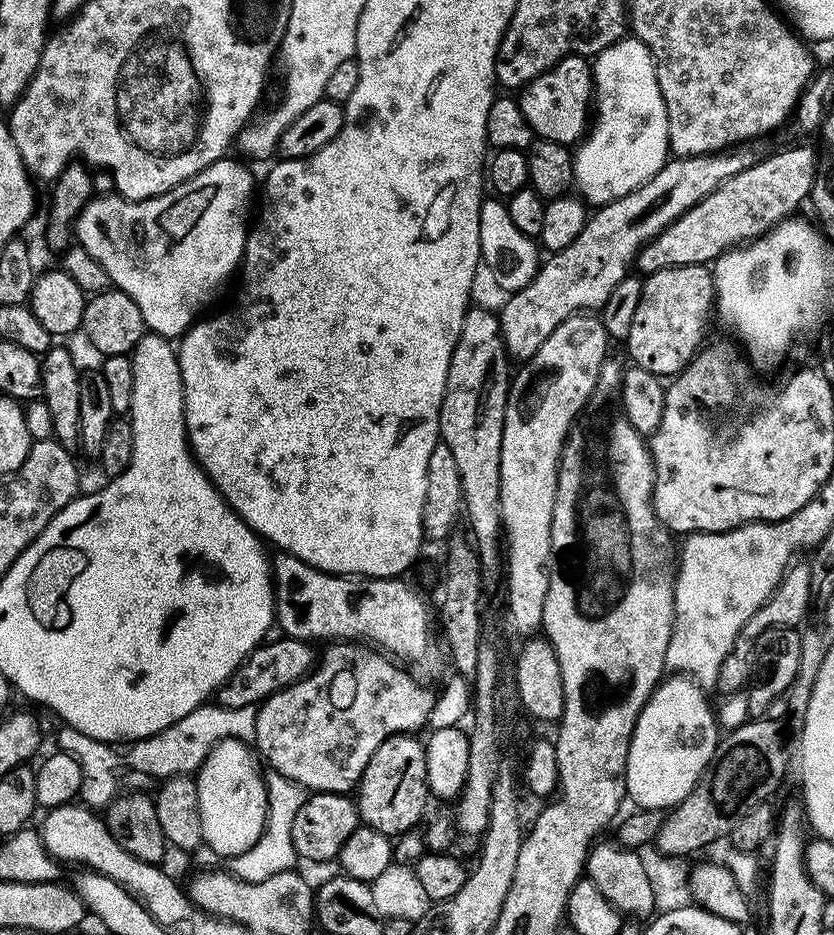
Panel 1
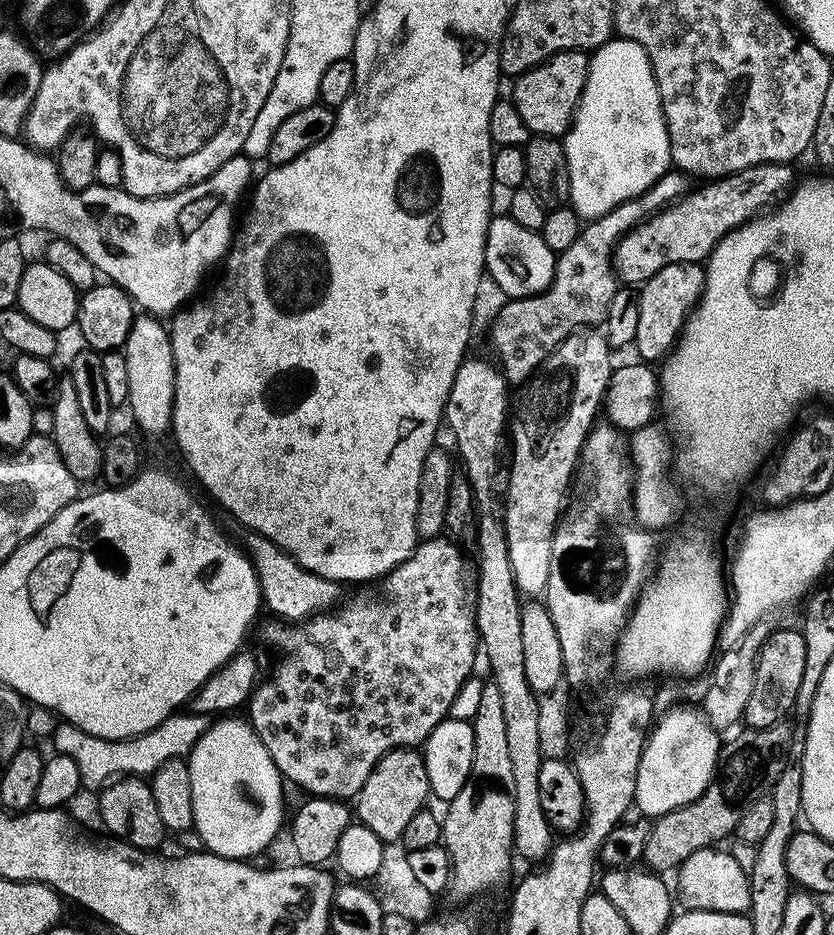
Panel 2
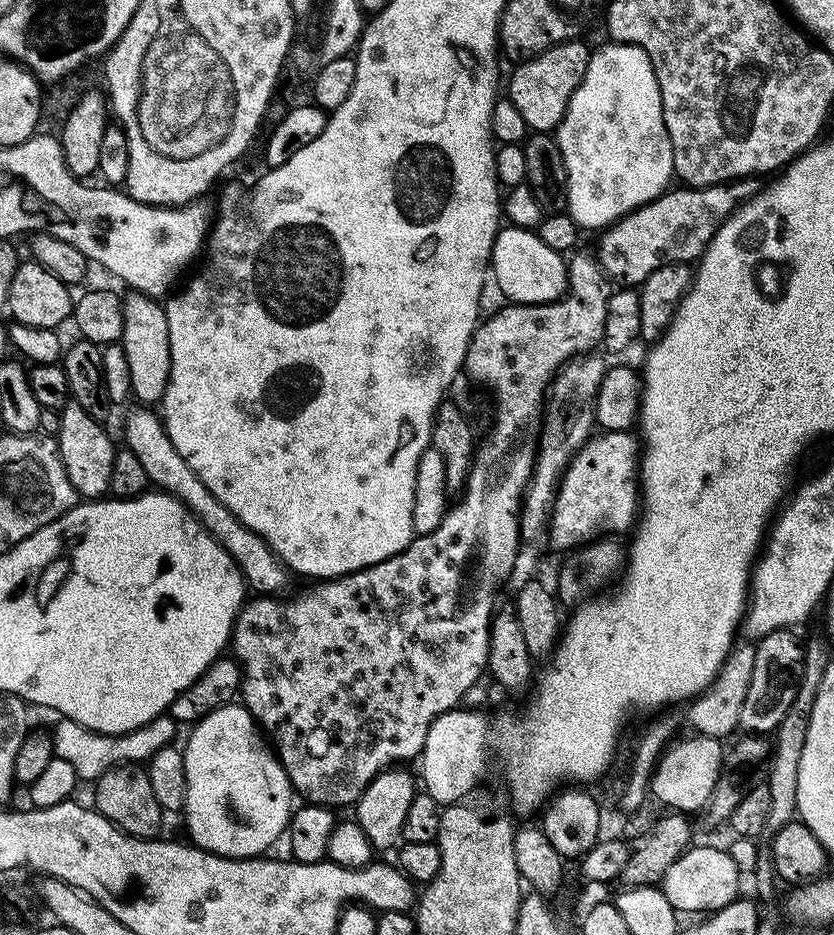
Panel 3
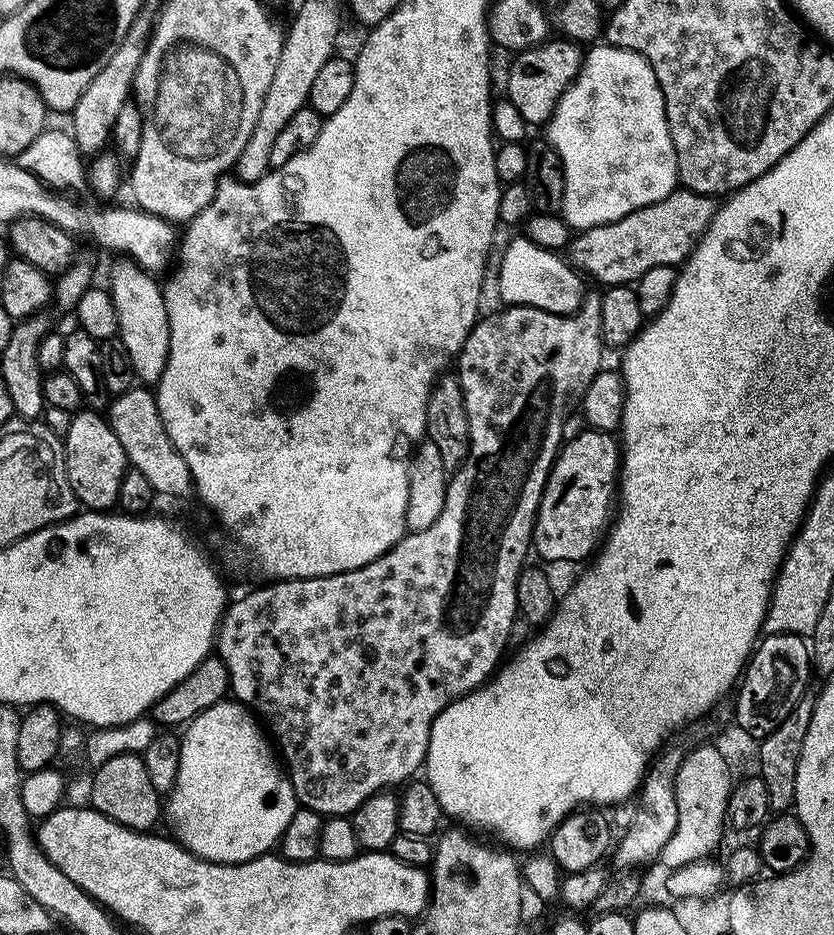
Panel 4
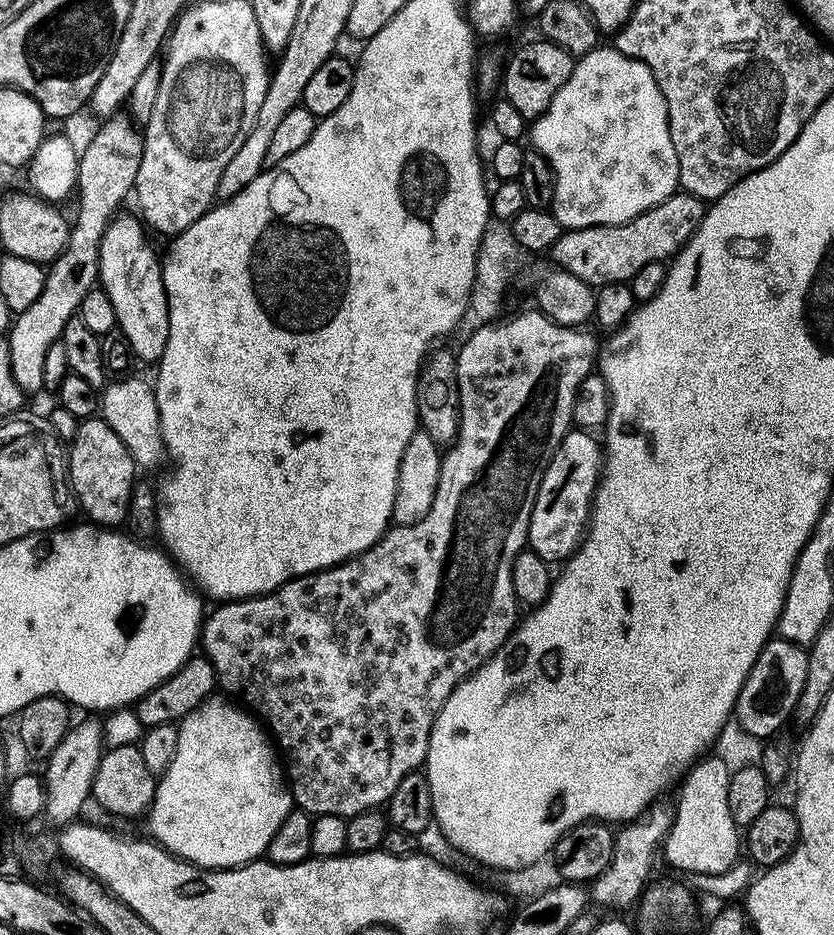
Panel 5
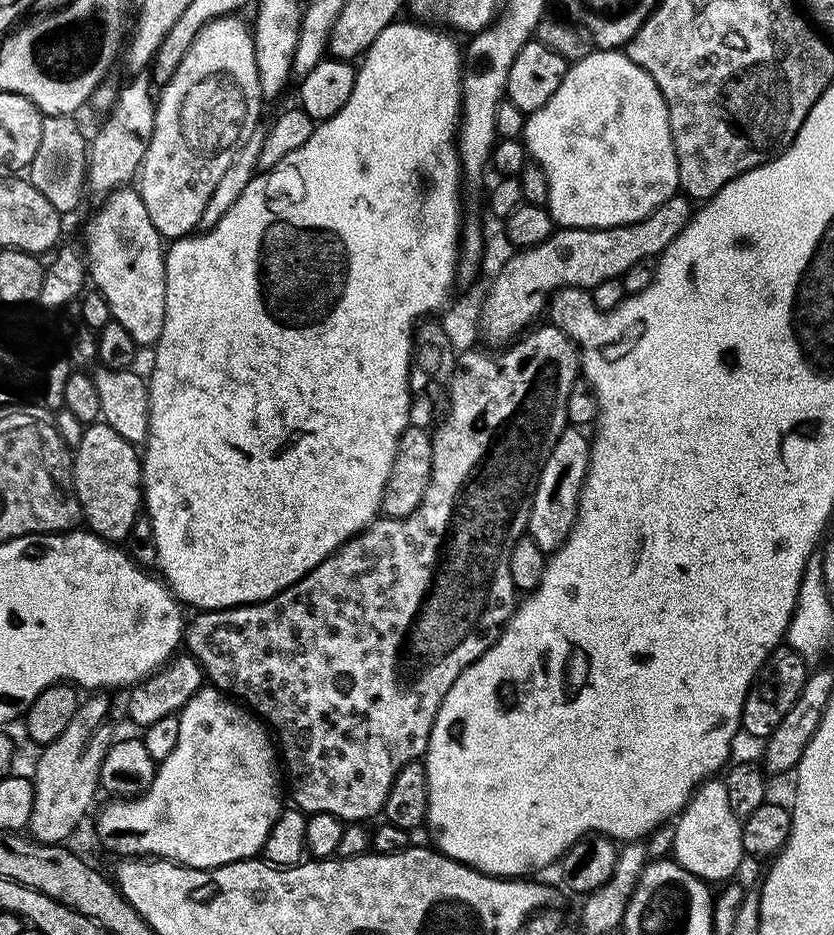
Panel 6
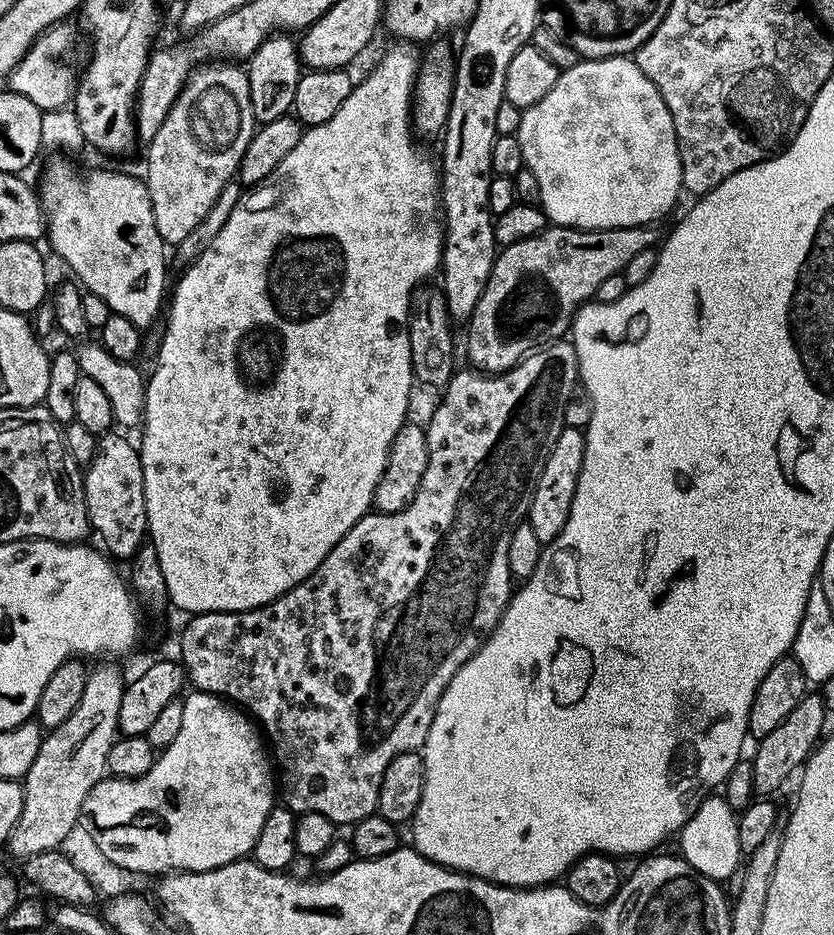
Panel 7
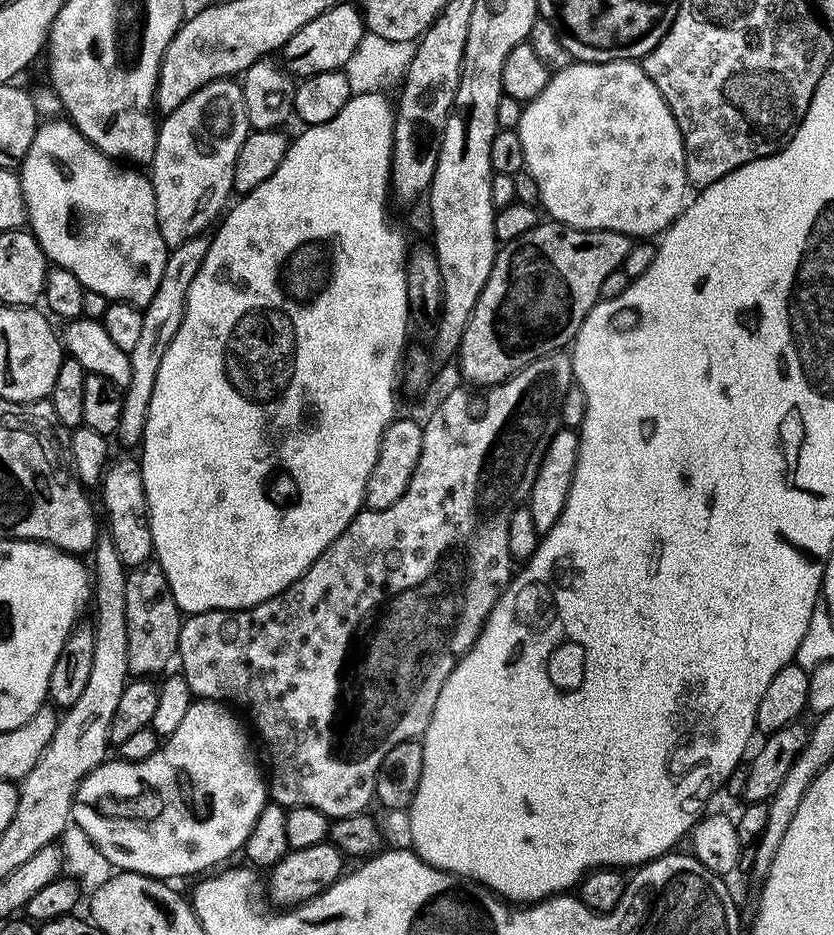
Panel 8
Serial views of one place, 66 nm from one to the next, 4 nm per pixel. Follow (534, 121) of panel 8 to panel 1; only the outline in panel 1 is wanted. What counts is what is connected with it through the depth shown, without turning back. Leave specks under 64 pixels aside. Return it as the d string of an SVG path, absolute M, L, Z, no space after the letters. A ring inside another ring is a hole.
M635 38L619 40L594 57L594 119L574 152L575 187L589 205L609 204L654 178L669 159L668 115L650 50Z

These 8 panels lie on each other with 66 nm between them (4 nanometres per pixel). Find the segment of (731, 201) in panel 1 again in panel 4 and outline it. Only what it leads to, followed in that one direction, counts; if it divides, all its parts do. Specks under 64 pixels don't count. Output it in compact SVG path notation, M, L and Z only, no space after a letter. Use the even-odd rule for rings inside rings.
M677 186L662 202L654 202L650 206L642 206L642 210L634 210L626 214L626 218L615 220L609 224L599 224L593 228L583 229L579 234L573 235L570 245L570 260L581 273L593 276L600 286L614 284L632 284L639 280L650 266L680 266L688 259L688 255L696 248L696 243L704 236L714 218L718 204L715 199L706 194L698 194L690 189Z

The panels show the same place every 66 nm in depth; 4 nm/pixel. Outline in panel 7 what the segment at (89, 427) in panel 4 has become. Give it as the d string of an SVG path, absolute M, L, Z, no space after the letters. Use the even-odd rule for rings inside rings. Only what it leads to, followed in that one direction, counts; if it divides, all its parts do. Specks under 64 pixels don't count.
M104 434L97 439L96 449L82 472L84 501L91 531L100 535L103 551L117 561L128 562L148 536L146 490L139 447L116 435Z

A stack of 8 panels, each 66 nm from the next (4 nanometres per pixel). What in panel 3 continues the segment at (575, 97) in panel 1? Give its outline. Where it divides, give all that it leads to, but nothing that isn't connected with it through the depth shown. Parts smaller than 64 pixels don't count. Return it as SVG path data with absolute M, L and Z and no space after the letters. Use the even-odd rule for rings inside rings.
M583 39L567 40L558 46L550 46L550 50L546 50L542 54L538 54L529 60L521 60L515 65L516 68L512 72L512 77L508 80L508 92L506 98L510 102L514 102L514 107L522 113L522 118L526 122L526 126L532 132L555 133L560 127L562 118L566 114L566 106L570 102L570 98L574 94L574 90L582 82L582 78L588 69L588 63L592 57L590 48L583 44Z

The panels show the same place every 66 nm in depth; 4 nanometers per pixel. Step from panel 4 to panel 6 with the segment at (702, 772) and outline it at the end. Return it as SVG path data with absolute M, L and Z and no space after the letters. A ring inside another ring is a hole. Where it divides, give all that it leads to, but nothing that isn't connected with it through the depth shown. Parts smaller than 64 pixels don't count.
M709 778L692 794L691 800L685 806L675 821L676 833L672 836L672 852L676 863L680 864L690 874L699 876L705 882L720 880L724 882L742 861L740 851L741 821L734 810L730 808L723 779Z

